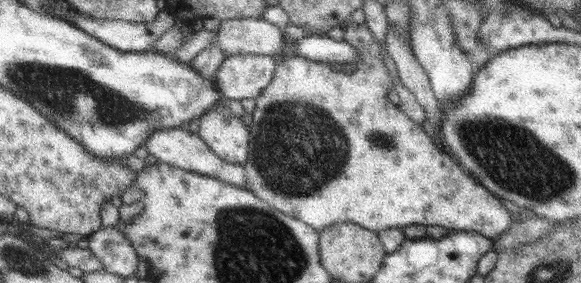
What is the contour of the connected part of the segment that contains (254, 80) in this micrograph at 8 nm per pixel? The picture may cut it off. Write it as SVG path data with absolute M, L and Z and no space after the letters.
M265 54L227 56L213 82L227 103L238 104L244 98L258 98L272 80L279 59Z

